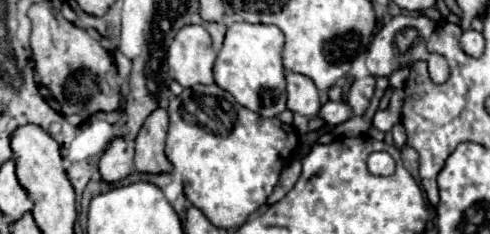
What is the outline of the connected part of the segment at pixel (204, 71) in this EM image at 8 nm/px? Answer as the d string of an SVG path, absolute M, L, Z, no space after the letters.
M183 26L167 52L169 76L183 88L213 84L215 58L217 52L211 46L211 38L205 26Z

